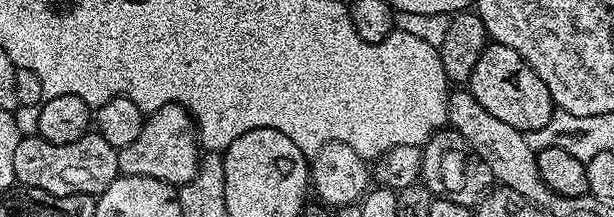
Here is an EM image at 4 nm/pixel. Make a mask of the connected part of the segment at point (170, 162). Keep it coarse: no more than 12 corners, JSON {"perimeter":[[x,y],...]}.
{"perimeter":[[161,107],[117,151],[122,175],[180,188],[203,147],[186,107]]}

